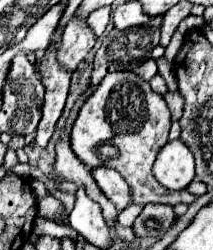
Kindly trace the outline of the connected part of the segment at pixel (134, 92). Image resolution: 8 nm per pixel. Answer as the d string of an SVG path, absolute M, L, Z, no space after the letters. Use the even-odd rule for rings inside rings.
M115 71L105 75L97 91L83 103L71 129L71 149L89 167L109 167L119 171L131 187L133 203L193 203L195 195L189 191L169 191L159 185L153 175L153 163L159 149L167 143L171 127L171 113L161 95L157 95L147 81L131 71Z

